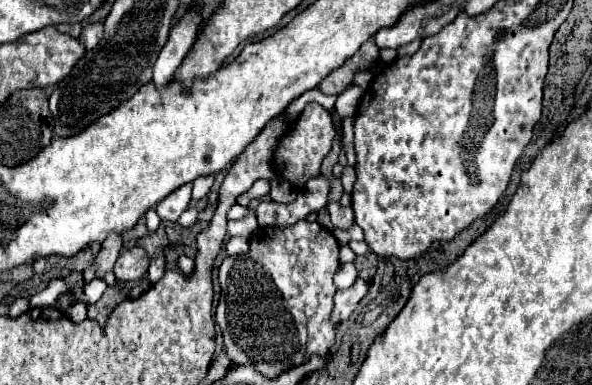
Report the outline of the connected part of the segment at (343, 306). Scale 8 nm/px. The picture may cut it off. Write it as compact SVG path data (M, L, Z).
M359 277L349 289L343 289L343 291L337 291L335 293L335 309L333 309L333 321L335 323L341 323L345 321L353 309L357 307L357 303L365 297L367 293L367 283Z

